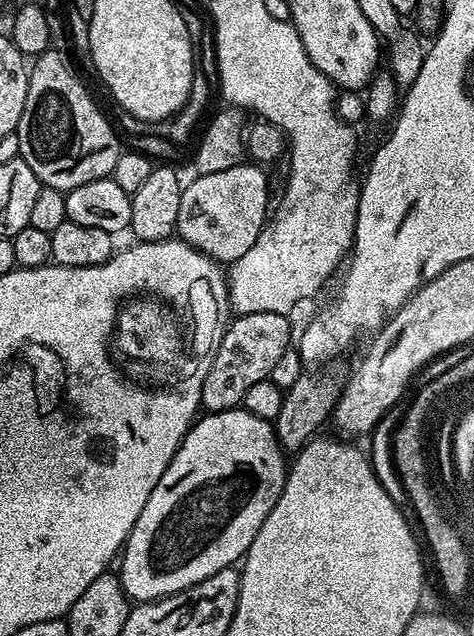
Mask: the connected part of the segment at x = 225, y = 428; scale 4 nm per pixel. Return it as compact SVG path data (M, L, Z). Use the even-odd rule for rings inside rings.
M242 408L204 413L188 430L173 456L173 460L169 460L169 468L165 468L165 472L161 472L161 480L157 480L157 488L153 488L145 508L141 508L141 516L137 516L137 524L133 524L127 537L127 543L121 551L117 577L132 603L152 602L158 598L176 594L182 590L187 590L190 586L201 584L201 580L209 580L209 576L213 576L213 572L232 569L246 555L247 549L251 547L257 536L257 532L261 532L261 524L265 524L265 516L269 516L269 512L273 512L273 504L277 504L277 500L285 488L289 462L288 459L283 458L286 458L285 451L280 448L279 441L275 439L275 427L268 419L253 416L248 410Z

